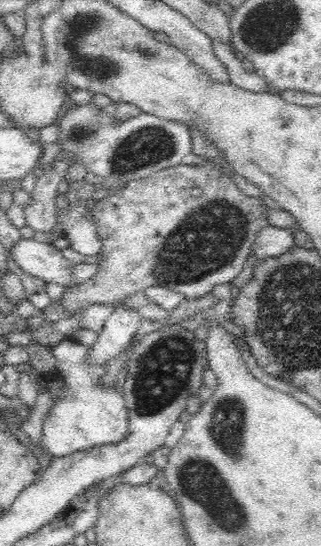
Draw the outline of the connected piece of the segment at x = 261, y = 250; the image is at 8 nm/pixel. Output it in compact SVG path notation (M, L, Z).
M266 226L256 236L252 246L252 253L258 258L256 266L264 262L266 258L284 254L294 245L293 231L297 228L278 228L276 226Z

